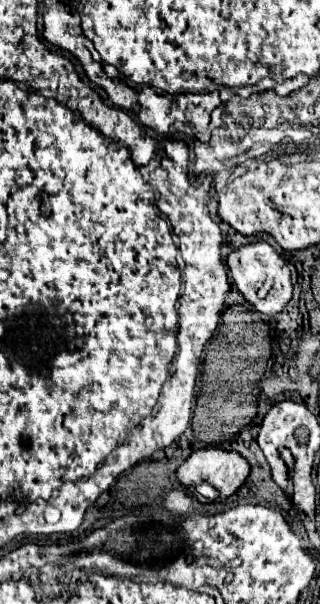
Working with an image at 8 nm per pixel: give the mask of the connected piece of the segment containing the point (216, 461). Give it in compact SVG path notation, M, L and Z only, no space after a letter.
M200 448L194 450L178 468L176 478L186 486L196 498L204 498L196 492L196 486L202 482L212 484L220 498L234 494L250 474L250 464L234 450L222 448Z

